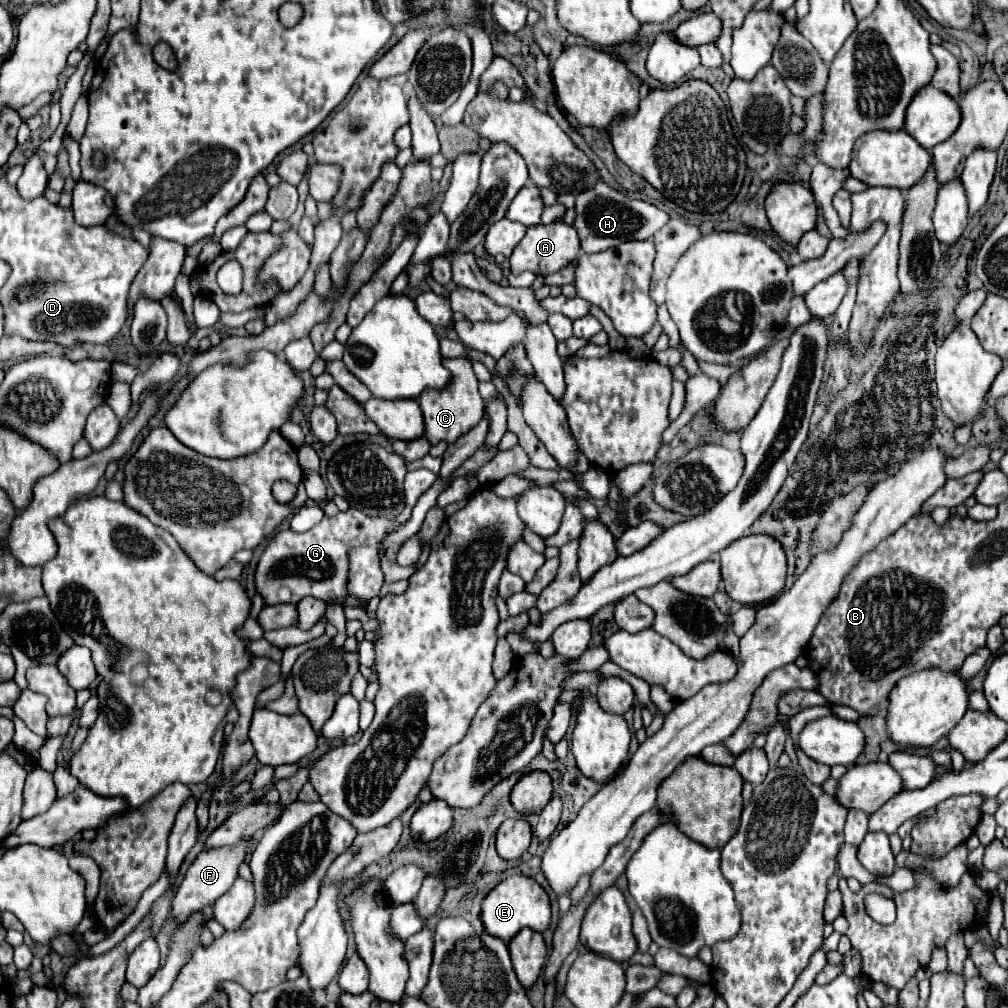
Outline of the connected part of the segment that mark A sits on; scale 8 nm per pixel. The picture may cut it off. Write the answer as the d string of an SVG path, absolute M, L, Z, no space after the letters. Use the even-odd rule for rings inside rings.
M537 224L537 226L529 226L525 238L517 244L517 248L513 250L509 262L511 262L511 272L513 274L521 274L525 270L537 274L537 276L547 276L547 274L555 274L561 268L569 266L571 262L575 262L575 258L579 256L581 246L579 246L579 238L575 234L575 230L571 230L569 224Z

